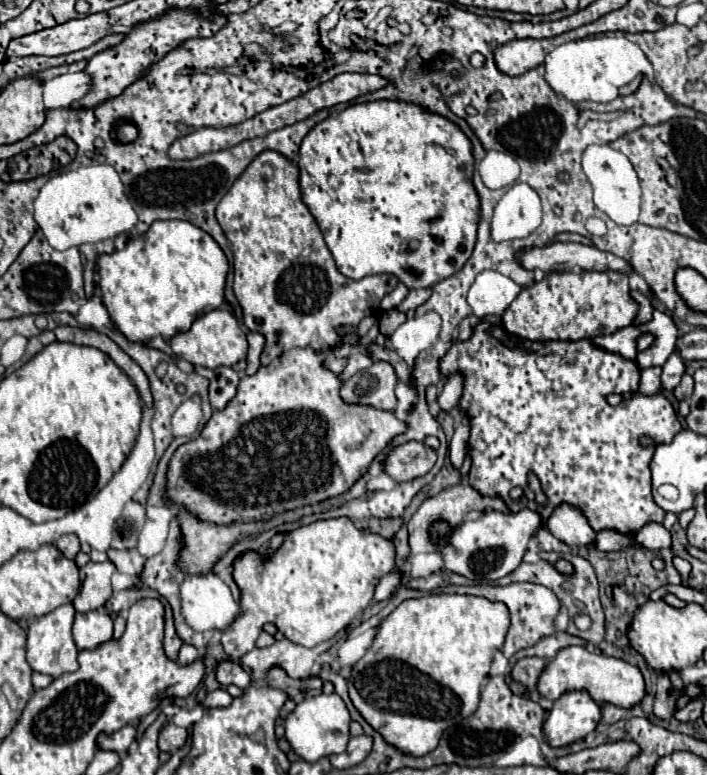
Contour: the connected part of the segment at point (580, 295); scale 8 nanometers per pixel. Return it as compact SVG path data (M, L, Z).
M582 271L582 273L552 273L546 275L542 281L524 287L522 293L512 301L512 305L502 315L502 327L504 331L528 339L528 341L580 341L584 337L598 337L614 333L626 325L630 325L636 319L638 305L630 297L628 289L628 277L622 273L596 273L596 271Z

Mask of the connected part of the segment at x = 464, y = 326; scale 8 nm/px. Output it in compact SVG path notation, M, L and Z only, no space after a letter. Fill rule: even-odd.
M470 315L470 317L466 317L466 319L460 323L460 333L458 333L458 339L460 339L460 341L466 341L466 339L472 335L472 325L476 325L476 321L480 321L480 319L474 317L474 315Z

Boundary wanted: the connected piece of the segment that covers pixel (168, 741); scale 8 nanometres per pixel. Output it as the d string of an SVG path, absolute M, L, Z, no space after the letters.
M166 723L160 731L160 739L158 739L158 747L160 751L166 753L174 753L176 749L180 749L188 739L188 731L184 727L178 727L174 723Z

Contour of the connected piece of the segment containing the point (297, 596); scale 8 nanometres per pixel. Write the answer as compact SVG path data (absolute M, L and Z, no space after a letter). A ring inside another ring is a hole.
M348 517L320 519L298 527L286 535L280 549L272 555L266 551L242 553L232 563L232 577L240 589L240 611L236 619L222 629L220 637L226 655L240 659L244 653L248 653L254 647L264 623L274 623L286 639L304 647L316 647L318 643L332 639L340 629L348 627L356 613L370 605L378 581L396 567L394 557L396 545L392 539L384 539L370 529L358 529Z

